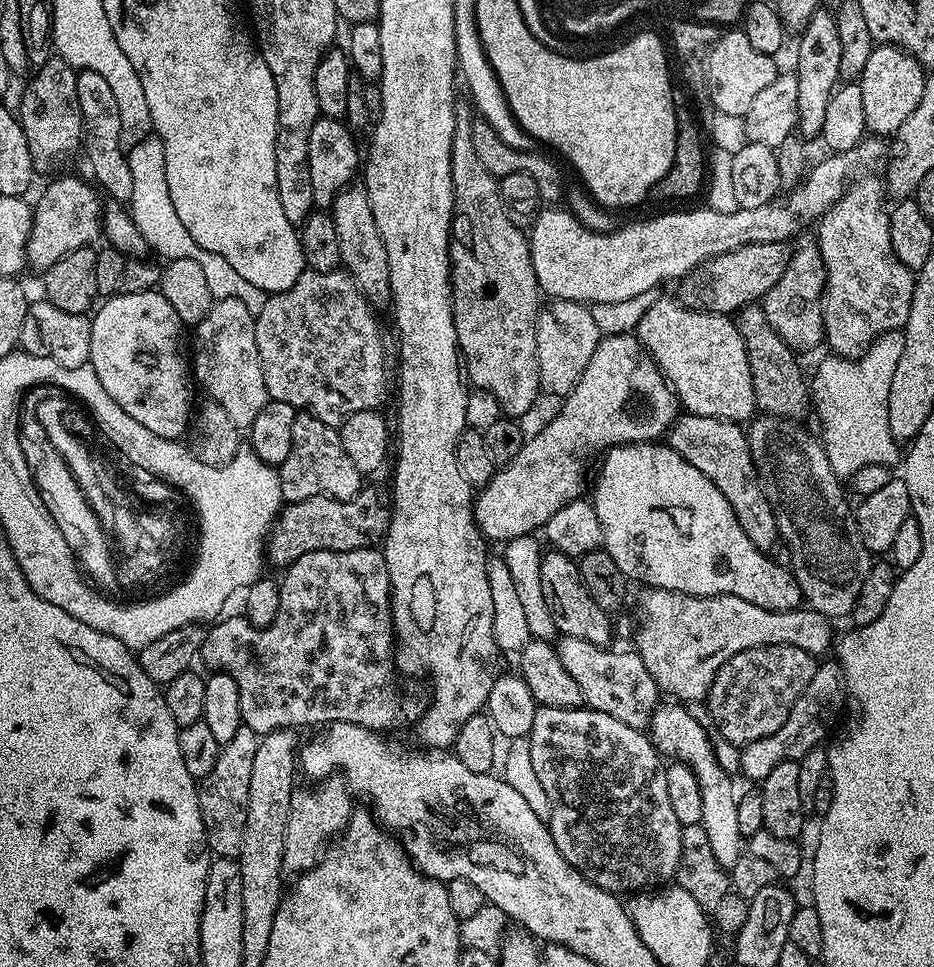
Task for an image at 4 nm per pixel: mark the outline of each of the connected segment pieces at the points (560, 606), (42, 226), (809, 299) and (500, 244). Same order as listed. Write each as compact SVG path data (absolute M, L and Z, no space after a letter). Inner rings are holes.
M555 550L545 551L541 558L541 580L542 594L547 598L550 597L551 614L556 623L557 633L569 636L570 638L578 638L582 642L590 642L599 648L613 643L613 617L609 615L609 613L604 612L602 606L598 606L598 602L594 602L594 598L590 598L590 590L586 590L586 586L582 582L579 563L577 563L573 557L565 555L564 552L557 552Z
M64 176L61 180L46 185L40 201L35 201L26 253L26 264L29 269L47 270L51 264L58 262L66 254L95 245L95 240L101 239L101 197L97 189L87 179L85 180L79 180L76 176Z
M810 242L792 253L792 258L781 278L760 300L770 326L793 350L812 348L824 340L825 264L815 243Z
M464 110L456 113L450 166L454 190L452 238L448 241L448 257L452 263L452 313L454 330L460 335L466 380L473 389L489 392L505 417L521 418L531 410L536 395L542 392L536 345L536 317L540 315L542 293L532 269L528 237L514 222L510 222L502 206L497 177L492 176L478 159L472 141L472 120Z

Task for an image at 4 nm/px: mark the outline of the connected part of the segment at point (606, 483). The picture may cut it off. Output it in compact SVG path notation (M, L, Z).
M664 442L617 444L604 454L600 473L596 476L596 489L592 496L590 492L590 503L604 527L602 547L614 562L618 562L618 570L622 570L624 576L635 578L642 575L645 568L649 572L647 583L653 588L691 596L737 596L775 612L792 612L801 607L800 587L791 567L779 568L765 549L754 546L754 542L746 538L746 530L742 530L722 490L718 490L702 470L690 466L682 454Z

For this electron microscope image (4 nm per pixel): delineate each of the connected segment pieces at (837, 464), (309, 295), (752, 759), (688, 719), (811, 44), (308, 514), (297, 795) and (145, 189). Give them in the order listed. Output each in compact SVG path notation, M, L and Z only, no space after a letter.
M823 359L817 363L816 377L810 380L810 396L814 401L814 412L820 415L818 436L836 476L847 478L863 468L872 468L875 464L884 464L895 458L898 444L893 440L888 425L888 383L893 374L894 368L882 368L874 386L864 388L864 378L854 368L836 368L836 362L825 362Z
M306 270L285 292L273 292L256 317L258 358L266 378L269 397L290 402L298 410L311 412L322 422L339 426L358 410L379 409L388 392L388 368L384 365L384 336L371 304L354 286L347 272Z
M821 663L816 669L814 678L810 686L794 702L791 714L786 718L786 722L774 734L770 734L761 740L755 740L740 748L740 769L755 782L762 782L774 766L778 766L789 754L803 754L817 747L820 736L820 715L824 715L824 720L832 724L836 720L836 715L841 715L846 704L844 686L840 674L839 663Z
M680 704L657 707L650 718L650 738L663 755L672 754L679 763L688 764L695 774L702 798L701 824L710 841L715 860L722 866L736 861L742 854L744 837L738 830L738 812L732 784L733 777L718 764L713 739L709 738L701 722Z
M827 7L817 8L803 32L799 33L797 40L800 41L796 44L794 71L798 78L798 114L796 115L798 132L801 137L816 138L822 130L822 122L826 122L826 106L841 75L842 44L838 38L836 16Z
M365 487L352 500L326 498L315 495L293 501L281 509L272 526L266 546L266 560L271 566L287 568L304 554L330 549L332 552L376 546L384 539L388 523L392 520L392 509L387 495L381 496L376 488Z
M328 778L314 787L317 788L304 788L301 792L299 789L292 794L292 809L286 818L284 839L284 871L288 874L299 873L315 864L330 841L343 832L354 811L353 797L343 779Z
M153 134L144 136L138 146L127 149L128 165L130 174L134 181L134 194L130 201L130 215L132 221L138 226L138 230L147 241L151 251L164 256L165 261L177 260L178 258L190 258L202 266L202 271L206 273L206 283L210 286L210 294L216 300L242 300L251 301L254 289L226 258L214 254L210 250L202 250L194 238L182 226L178 218L178 210L174 210L174 202L170 202L170 186L166 186L166 154L164 153L164 141L159 136Z

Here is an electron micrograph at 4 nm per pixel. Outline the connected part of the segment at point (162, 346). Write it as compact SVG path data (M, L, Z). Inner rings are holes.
M158 290L150 292L126 292L107 297L100 309L95 309L96 316L91 317L92 337L90 338L91 366L98 374L98 382L134 418L134 422L142 422L146 430L158 434L167 440L180 440L189 431L190 421L194 415L192 404L192 388L194 376L190 371L190 360L186 348L180 345L182 325L178 314L174 314L174 306L166 302L166 298Z

